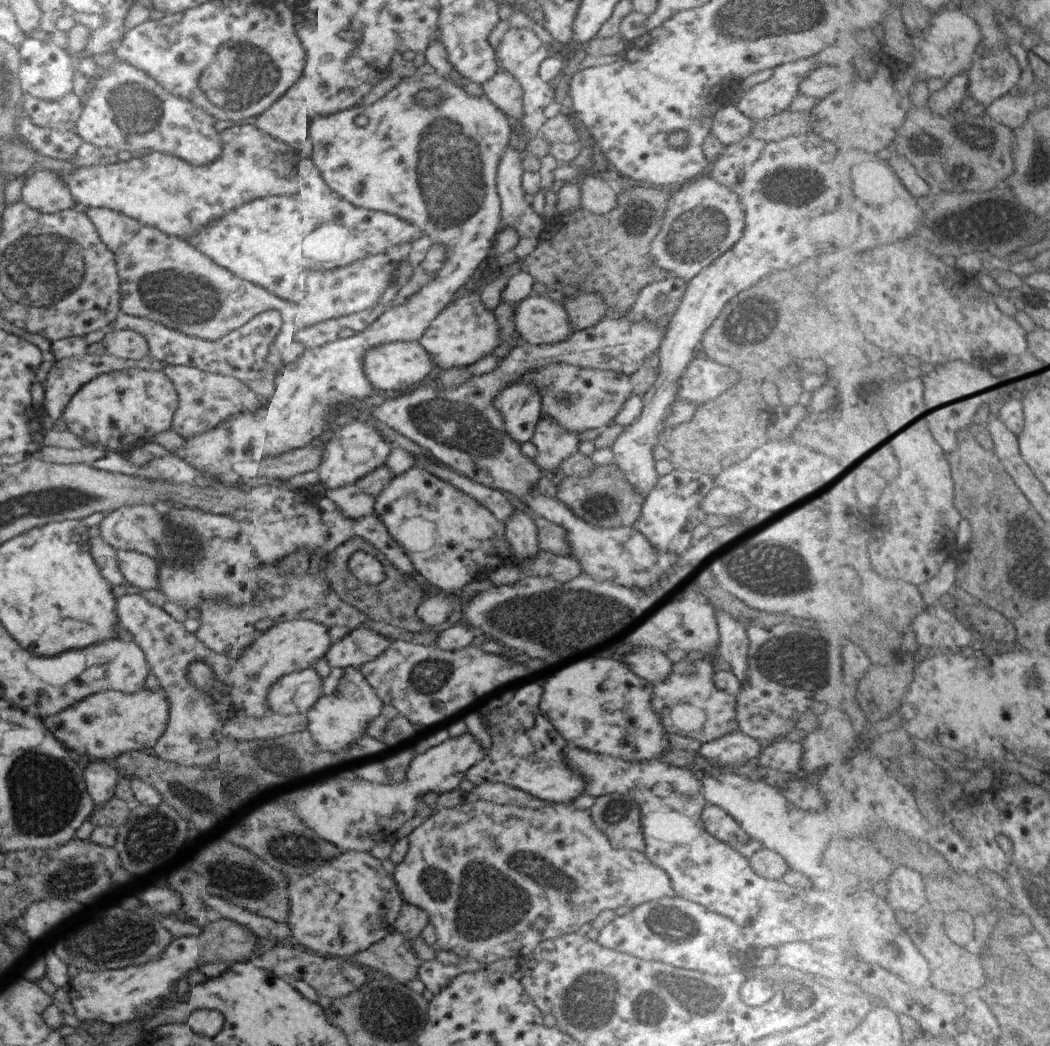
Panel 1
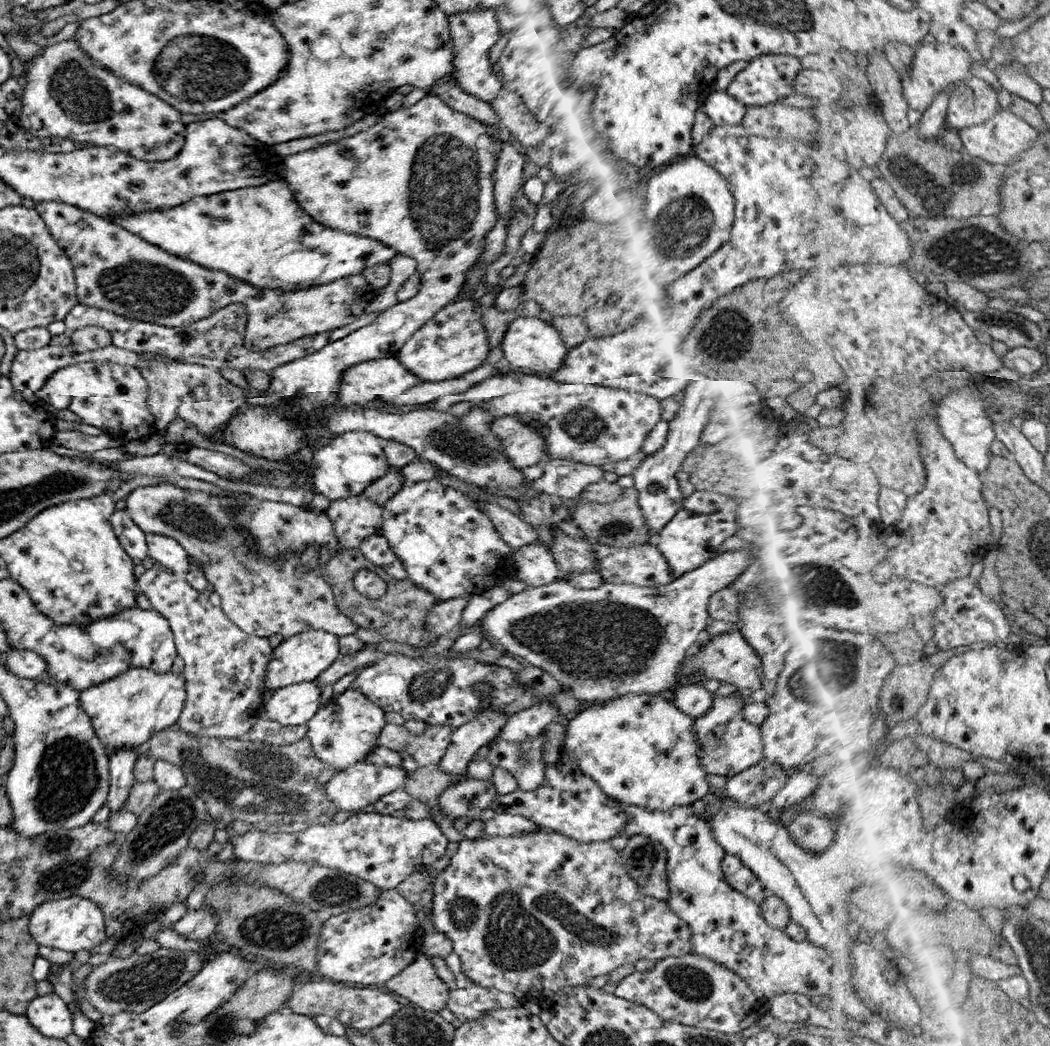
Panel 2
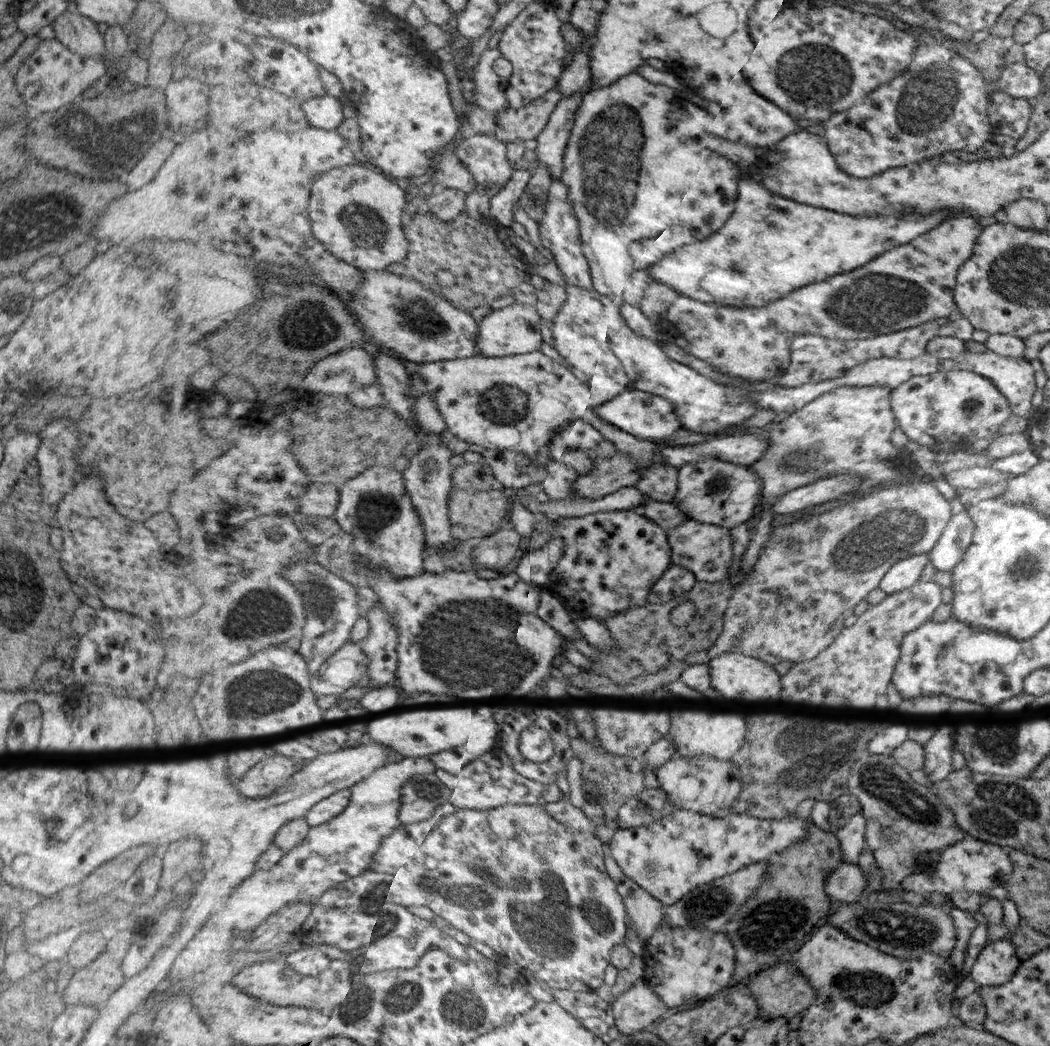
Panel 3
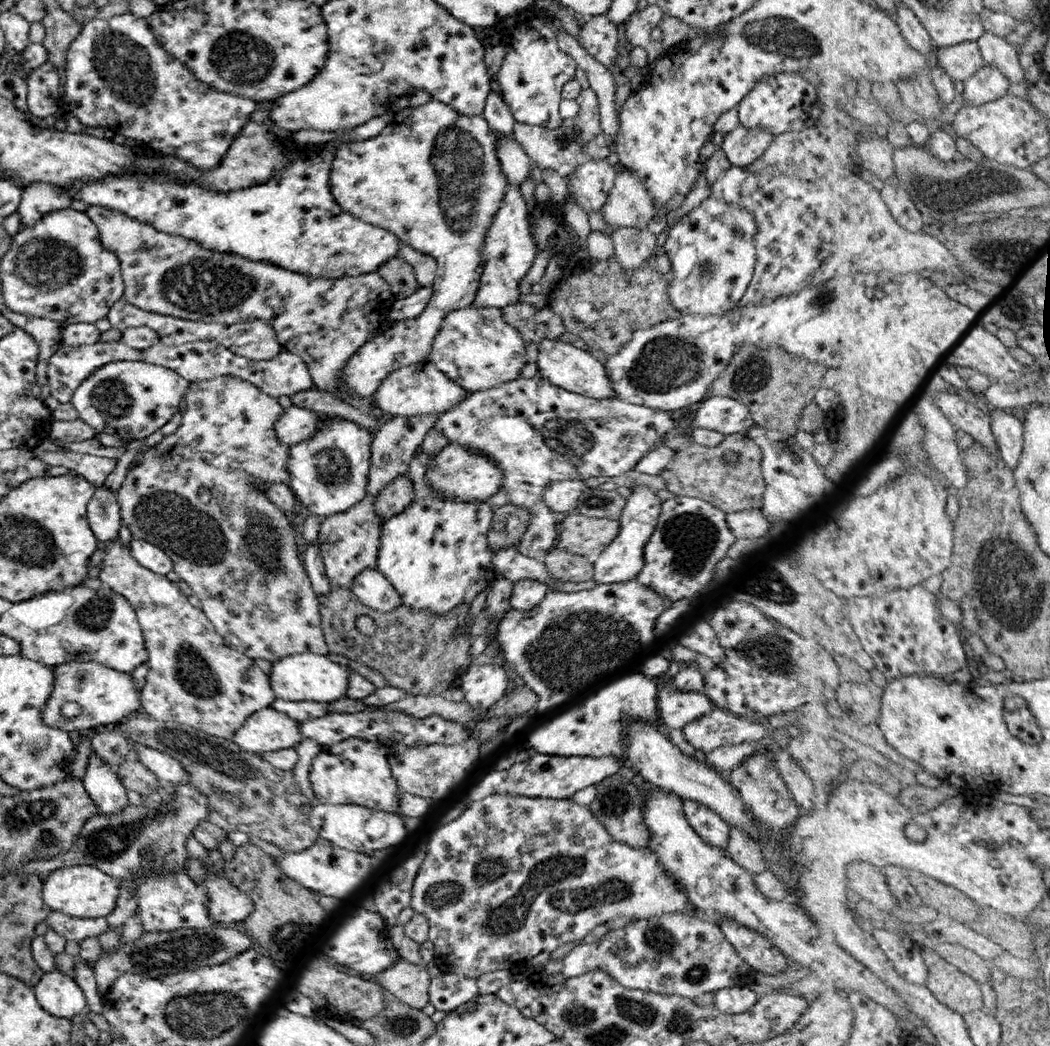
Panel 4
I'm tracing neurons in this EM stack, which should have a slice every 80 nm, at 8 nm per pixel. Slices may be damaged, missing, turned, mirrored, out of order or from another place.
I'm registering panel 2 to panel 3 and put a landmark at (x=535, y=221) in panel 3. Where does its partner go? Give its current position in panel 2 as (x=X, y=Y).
(x=518, y=233)

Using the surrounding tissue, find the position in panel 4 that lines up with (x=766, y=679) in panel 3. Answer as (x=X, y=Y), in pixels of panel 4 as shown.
(x=278, y=674)

